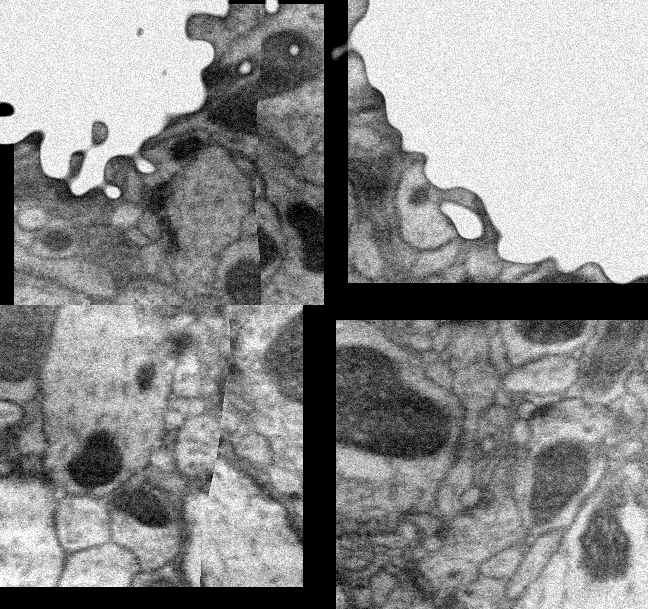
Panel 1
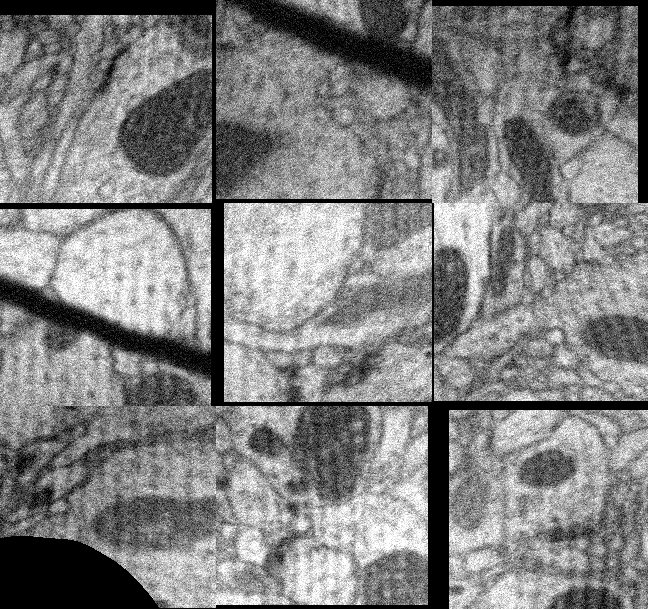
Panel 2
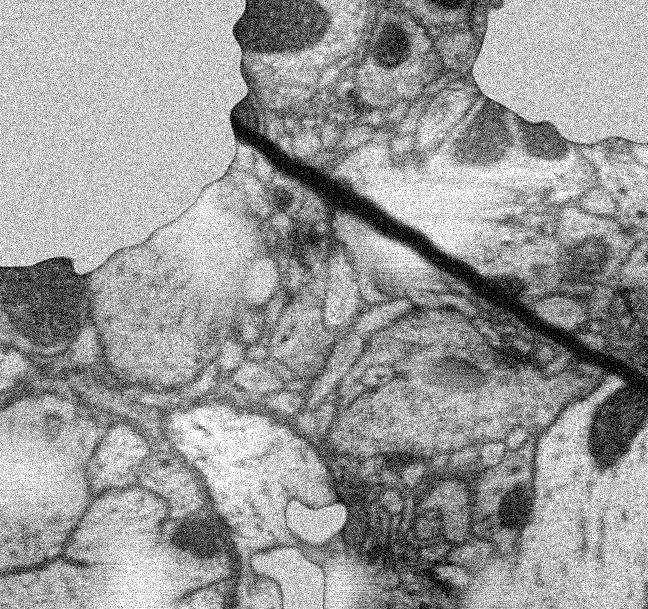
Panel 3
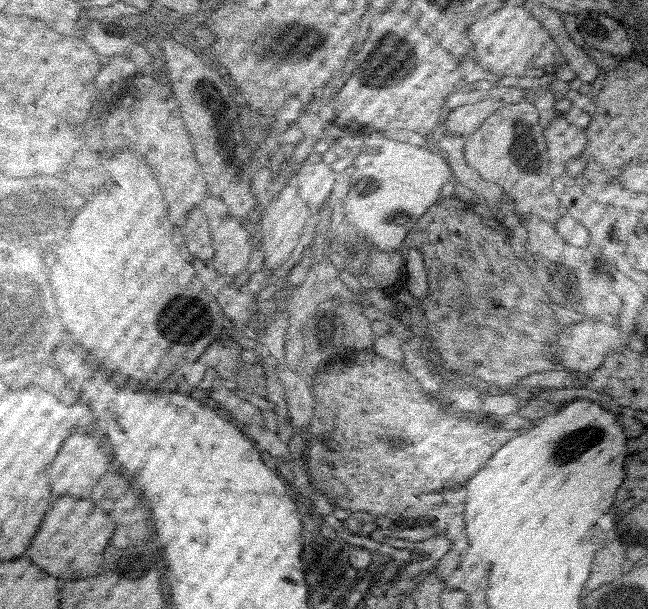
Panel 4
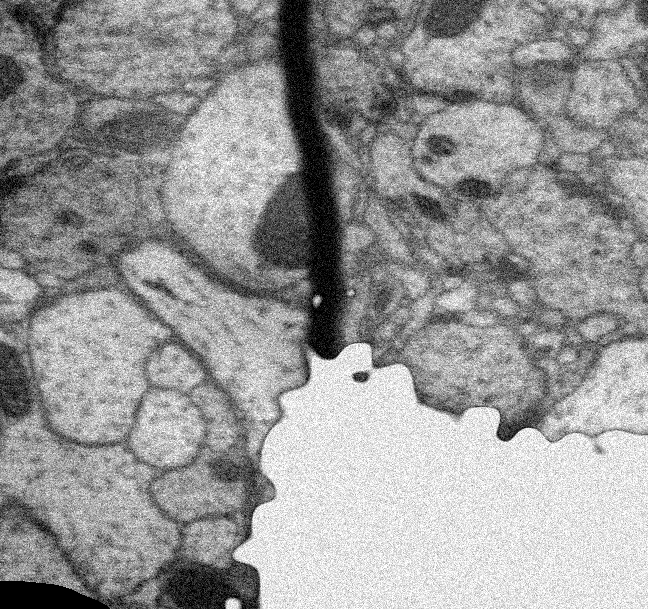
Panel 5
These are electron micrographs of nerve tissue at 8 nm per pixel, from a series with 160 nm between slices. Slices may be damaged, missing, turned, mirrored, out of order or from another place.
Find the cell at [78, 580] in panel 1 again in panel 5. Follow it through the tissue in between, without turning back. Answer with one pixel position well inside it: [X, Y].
[169, 429]

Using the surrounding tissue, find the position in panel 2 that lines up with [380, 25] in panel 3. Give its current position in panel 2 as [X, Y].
[45, 154]

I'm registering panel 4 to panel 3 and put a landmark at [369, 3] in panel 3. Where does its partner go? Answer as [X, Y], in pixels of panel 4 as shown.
[369, 27]

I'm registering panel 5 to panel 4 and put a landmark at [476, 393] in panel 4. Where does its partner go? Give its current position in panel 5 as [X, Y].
[547, 338]

